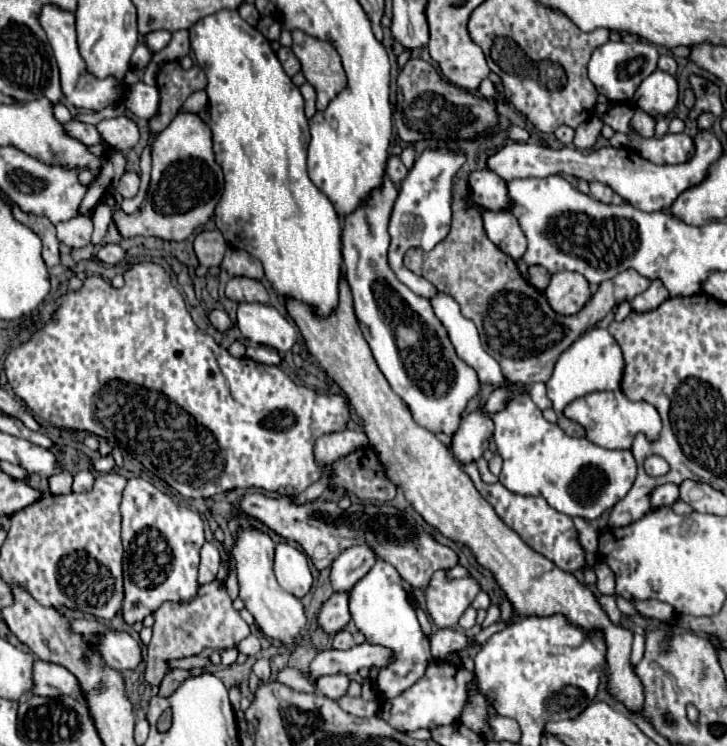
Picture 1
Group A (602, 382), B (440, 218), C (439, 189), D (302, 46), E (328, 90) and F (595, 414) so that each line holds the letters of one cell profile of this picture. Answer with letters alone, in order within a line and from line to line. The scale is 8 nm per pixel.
A
B C
D E
F

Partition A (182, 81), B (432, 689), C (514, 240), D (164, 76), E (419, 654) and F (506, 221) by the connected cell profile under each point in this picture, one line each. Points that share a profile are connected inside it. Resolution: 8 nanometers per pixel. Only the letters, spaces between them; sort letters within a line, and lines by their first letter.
A D
B
C F
E

